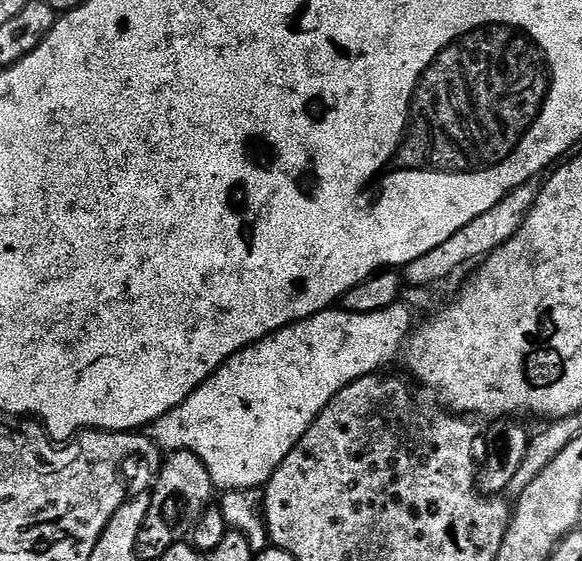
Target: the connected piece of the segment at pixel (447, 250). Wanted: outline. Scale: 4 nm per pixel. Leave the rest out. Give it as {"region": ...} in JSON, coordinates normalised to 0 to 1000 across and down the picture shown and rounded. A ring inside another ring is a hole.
{"region":[[[916,326],[880,339],[864,357],[852,360],[852,367],[845,367],[845,374],[838,374],[835,380],[825,381],[825,389],[804,396],[804,403],[785,412],[768,431],[758,433],[749,444],[739,446],[734,453],[723,455],[722,460],[696,472],[696,504],[704,513],[734,515],[742,512],[742,506],[766,497],[804,467],[838,456],[859,437],[864,437],[873,424],[883,421],[887,410],[893,410],[893,403],[900,396],[900,389],[911,380],[911,369],[916,367],[921,351],[924,351],[924,335]]]}

